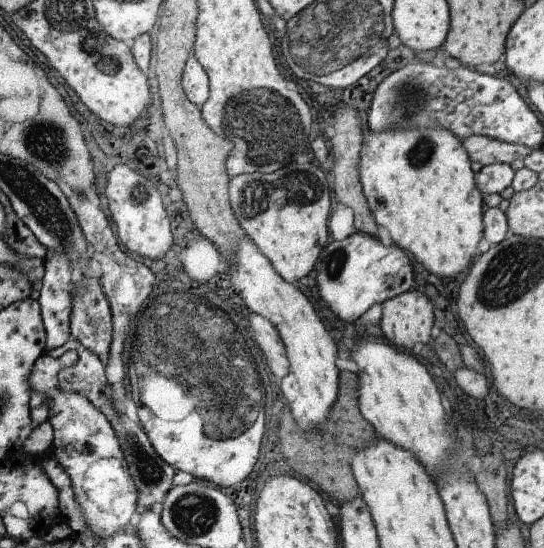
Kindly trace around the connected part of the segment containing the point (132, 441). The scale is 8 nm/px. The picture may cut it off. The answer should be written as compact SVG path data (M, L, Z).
M129 421L126 424L129 427L115 427L115 431L117 431L117 438L120 441L121 450L125 455L125 460L127 461L131 476L138 490L136 515L132 520L135 524L138 522L141 512L161 507L165 495L168 494L169 489L173 486L176 470L173 469L171 465L167 465L167 463L153 451L154 448L151 447L151 441L147 439L148 435L145 435L145 433L137 427L137 423Z

